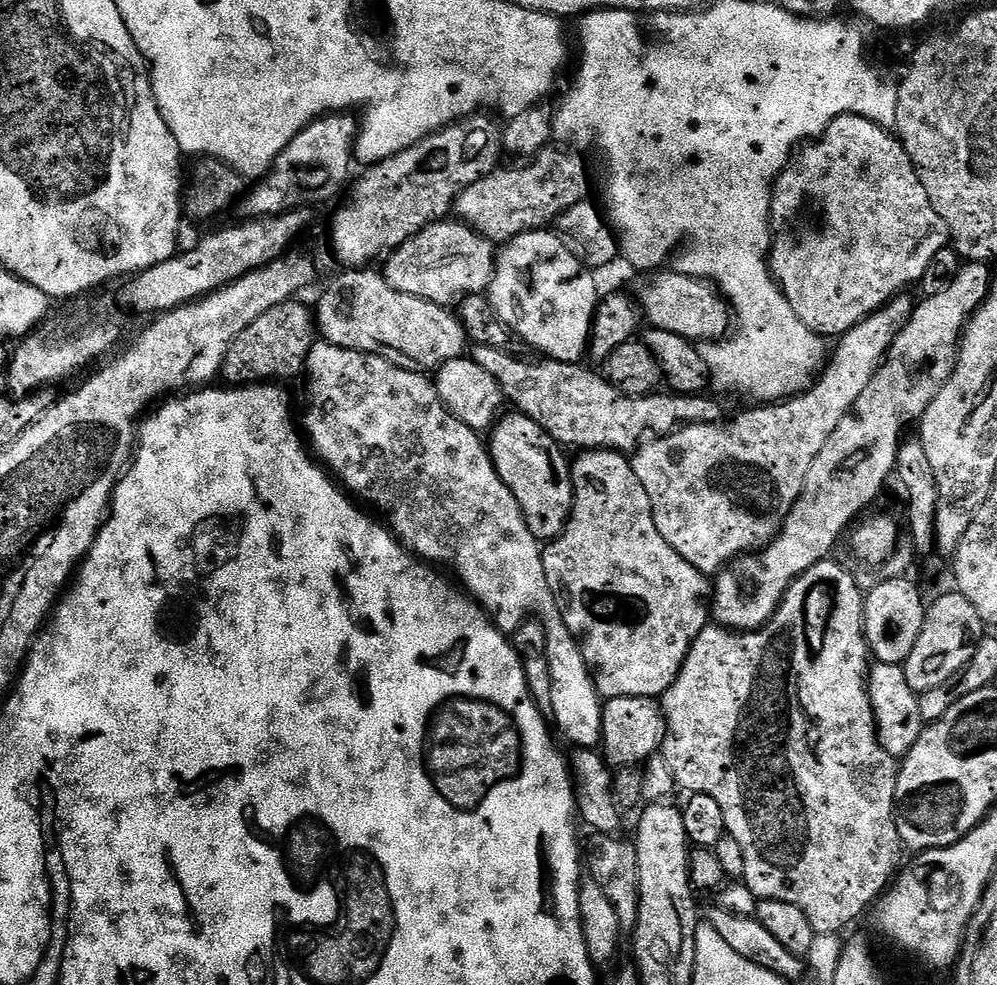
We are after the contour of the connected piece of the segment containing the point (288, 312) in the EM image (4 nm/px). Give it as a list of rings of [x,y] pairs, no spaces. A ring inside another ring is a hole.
[[[299,299],[266,310],[262,318],[250,322],[230,346],[224,359],[222,376],[229,385],[259,384],[261,382],[285,382],[305,371],[308,355],[314,343],[314,312],[311,307],[299,304]]]

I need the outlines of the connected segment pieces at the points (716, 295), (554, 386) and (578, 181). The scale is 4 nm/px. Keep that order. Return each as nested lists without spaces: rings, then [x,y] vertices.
[[[668,270],[657,271],[653,275],[657,275],[653,280],[642,281],[640,289],[634,292],[643,319],[651,327],[657,328],[658,330],[670,330],[670,334],[678,334],[682,338],[693,342],[719,342],[725,339],[729,335],[730,325],[734,320],[728,301],[707,280],[699,280],[693,276],[687,276],[678,270],[672,270],[672,272],[664,271]]]
[[[475,345],[471,349],[470,359],[478,362],[490,378],[500,383],[500,389],[504,392],[504,399],[515,411],[529,416],[546,434],[550,434],[561,446],[567,446],[575,450],[591,450],[593,448],[609,448],[611,452],[625,454],[635,453],[642,444],[649,440],[655,440],[661,436],[669,436],[677,428],[683,428],[685,424],[715,424],[721,419],[720,404],[711,400],[708,394],[649,394],[647,396],[627,396],[622,394],[608,380],[607,375],[591,372],[584,368],[583,363],[567,364],[547,358],[536,358],[536,361],[523,360],[515,356],[508,348],[495,348],[494,346]]]
[[[549,146],[531,160],[512,166],[516,168],[504,167],[497,166],[486,178],[478,178],[474,186],[466,186],[454,205],[455,215],[473,232],[492,241],[493,245],[503,245],[523,232],[547,229],[563,212],[570,210],[570,206],[581,203],[587,197],[584,195],[588,192],[588,168],[584,165],[583,158],[572,152],[563,152],[560,148]]]

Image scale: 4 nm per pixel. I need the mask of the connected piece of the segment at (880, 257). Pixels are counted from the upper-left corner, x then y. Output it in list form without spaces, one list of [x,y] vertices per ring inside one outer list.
[[[840,116],[823,132],[820,137],[805,143],[788,161],[788,167],[780,173],[776,185],[772,187],[772,246],[770,249],[770,271],[777,284],[790,302],[794,314],[811,332],[825,338],[839,338],[843,332],[850,330],[858,322],[865,320],[871,312],[883,308],[907,284],[915,285],[933,261],[943,253],[949,243],[948,227],[942,218],[938,218],[938,210],[930,206],[930,198],[926,198],[926,190],[918,178],[916,168],[910,162],[906,150],[899,139],[889,129],[878,126],[861,116]]]

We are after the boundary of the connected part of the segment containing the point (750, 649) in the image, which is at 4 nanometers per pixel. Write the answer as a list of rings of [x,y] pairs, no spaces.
[[[832,558],[819,560],[810,566],[810,570],[803,572],[786,590],[772,619],[767,620],[761,628],[738,632],[731,628],[721,628],[715,622],[705,624],[698,638],[694,638],[678,678],[658,700],[660,710],[664,713],[662,754],[666,758],[666,766],[670,766],[670,774],[674,774],[677,789],[684,791],[685,788],[688,794],[710,794],[710,798],[722,806],[727,835],[733,836],[741,844],[742,854],[746,854],[742,883],[753,892],[757,901],[777,900],[798,906],[802,914],[810,918],[810,926],[818,934],[840,932],[847,924],[854,923],[867,908],[869,911],[902,864],[902,845],[894,819],[898,760],[883,748],[876,736],[872,703],[868,697],[870,653],[864,637],[865,593],[862,588],[860,592],[855,578],[834,561]]]

